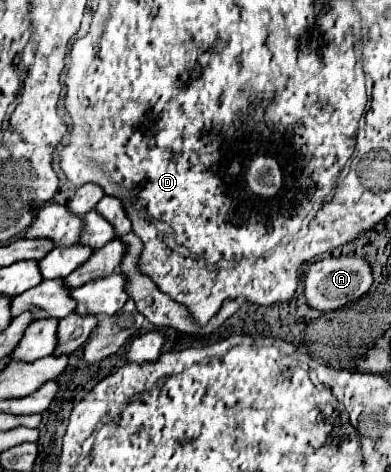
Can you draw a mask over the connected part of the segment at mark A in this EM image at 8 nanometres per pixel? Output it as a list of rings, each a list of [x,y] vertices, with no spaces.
[[[327,257],[315,263],[309,263],[303,271],[303,293],[307,299],[307,305],[317,311],[333,311],[343,307],[349,301],[359,299],[373,283],[369,263],[365,259],[353,259],[353,257]]]

